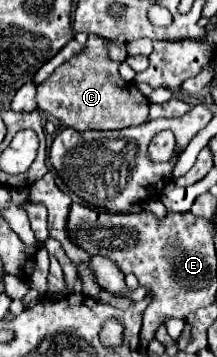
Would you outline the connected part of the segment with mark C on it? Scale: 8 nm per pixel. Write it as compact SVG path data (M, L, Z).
M90 35L86 51L72 57L60 65L48 81L38 85L36 105L44 113L56 117L66 127L76 131L86 129L124 129L132 125L146 123L148 119L148 99L138 91L136 83L128 83L120 77L118 61L108 57L106 41L102 37Z

